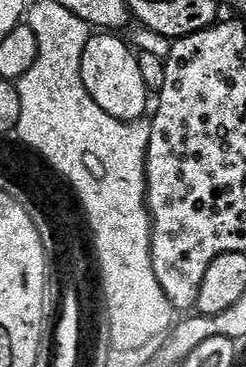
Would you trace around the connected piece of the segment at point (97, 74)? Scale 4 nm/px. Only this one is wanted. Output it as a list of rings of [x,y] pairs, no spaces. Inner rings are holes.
[[[95,33],[82,53],[82,81],[99,107],[119,121],[142,120],[149,94],[141,77],[138,56],[113,33]]]

